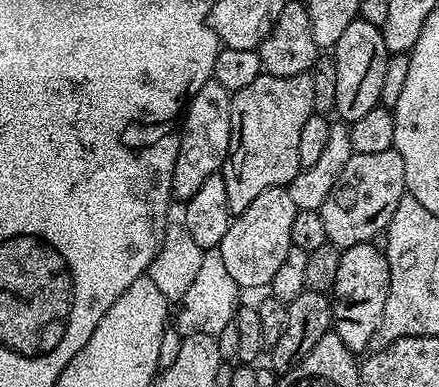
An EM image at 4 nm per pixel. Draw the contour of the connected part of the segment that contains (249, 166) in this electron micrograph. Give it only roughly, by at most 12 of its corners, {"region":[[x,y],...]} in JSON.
{"region":[[311,76],[231,94],[219,173],[236,216],[302,170]]}

